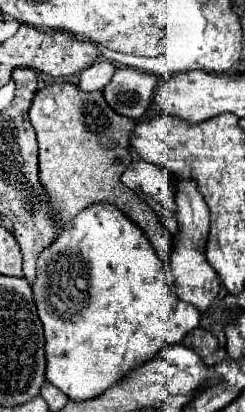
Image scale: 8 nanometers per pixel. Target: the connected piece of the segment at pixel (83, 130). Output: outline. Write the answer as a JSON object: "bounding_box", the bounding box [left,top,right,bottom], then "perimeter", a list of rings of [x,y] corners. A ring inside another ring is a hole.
{"bounding_box":[30,82,172,262],"perimeter":[[[56,82],[56,84],[48,84],[46,88],[40,88],[32,100],[32,108],[30,108],[30,122],[38,134],[38,168],[40,168],[40,182],[44,184],[44,188],[50,194],[52,200],[52,210],[56,212],[54,218],[60,224],[60,228],[68,226],[70,220],[84,208],[88,208],[94,202],[106,200],[114,206],[118,206],[120,210],[124,210],[128,214],[128,218],[132,222],[136,222],[144,234],[148,236],[148,240],[152,242],[154,250],[158,252],[158,256],[164,262],[170,262],[170,254],[172,254],[172,236],[170,232],[160,224],[156,212],[152,208],[148,208],[148,204],[138,198],[136,192],[128,190],[122,182],[120,176],[126,170],[126,166],[132,162],[130,158],[130,134],[136,128],[136,122],[130,118],[124,118],[120,114],[116,114],[106,102],[104,102],[104,94],[102,90],[96,92],[82,92],[76,84],[64,84],[64,82]]]}

